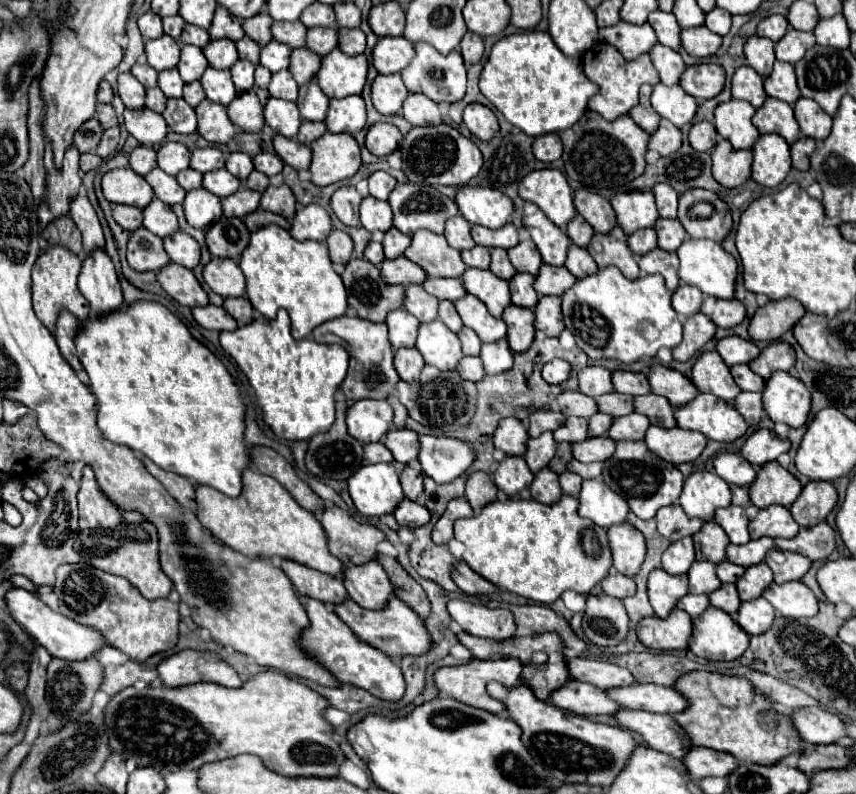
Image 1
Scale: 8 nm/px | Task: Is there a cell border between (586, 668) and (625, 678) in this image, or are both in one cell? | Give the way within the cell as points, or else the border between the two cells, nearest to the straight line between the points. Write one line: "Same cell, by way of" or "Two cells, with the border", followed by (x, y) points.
Same cell, by way of (605, 669)

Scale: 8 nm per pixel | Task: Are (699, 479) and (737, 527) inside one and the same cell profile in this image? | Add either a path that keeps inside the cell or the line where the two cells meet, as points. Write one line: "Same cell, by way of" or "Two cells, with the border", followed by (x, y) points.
Two cells, with the border (714, 520), (715, 511), (717, 509), (727, 508), (730, 507), (732, 504)

